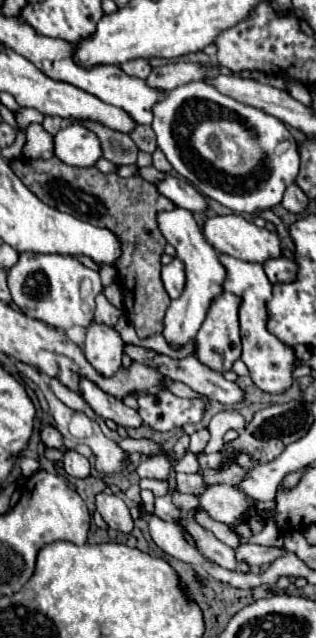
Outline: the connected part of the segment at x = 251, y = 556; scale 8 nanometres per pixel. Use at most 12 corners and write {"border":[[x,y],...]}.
{"border":[[244,542],[236,558],[250,566],[272,564],[286,554],[284,546]]}

